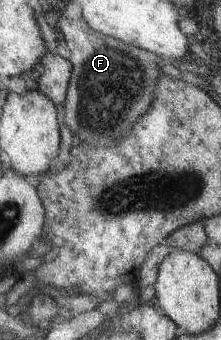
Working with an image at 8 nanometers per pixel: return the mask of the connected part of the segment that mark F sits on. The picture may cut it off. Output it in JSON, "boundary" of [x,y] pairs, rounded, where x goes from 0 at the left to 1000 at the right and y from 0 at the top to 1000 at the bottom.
{"boundary":[[[290,47],[258,68],[321,150],[312,176],[330,197],[290,306],[285,371],[321,403],[430,435],[520,429],[534,409],[561,409],[588,391],[633,338],[679,321],[724,232],[715,179],[747,176],[701,156],[416,88],[371,47],[357,56]]]}

